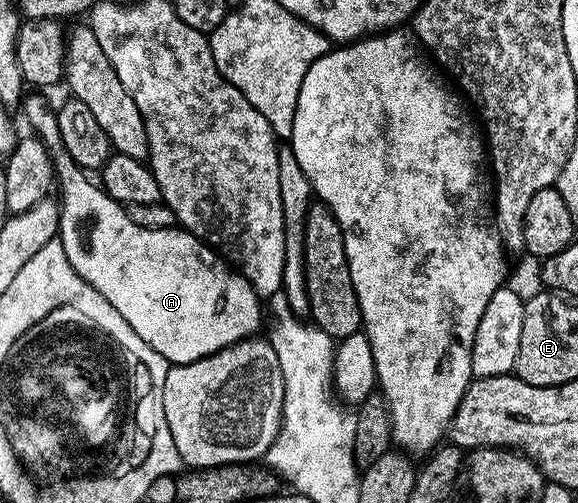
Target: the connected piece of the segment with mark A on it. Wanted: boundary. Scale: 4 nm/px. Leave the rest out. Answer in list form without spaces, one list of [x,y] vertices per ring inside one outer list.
[[[25,95],[22,101],[22,111],[28,119],[28,124],[33,133],[39,136],[40,141],[48,148],[52,156],[52,171],[55,183],[60,188],[58,203],[60,205],[60,230],[58,239],[62,242],[62,250],[66,258],[70,258],[70,266],[122,318],[130,322],[130,330],[150,346],[150,350],[158,350],[162,358],[168,360],[169,365],[189,364],[195,360],[206,358],[223,348],[229,348],[239,340],[246,340],[257,335],[260,328],[261,297],[246,282],[246,278],[233,269],[232,265],[225,262],[217,253],[213,252],[203,240],[199,240],[192,232],[185,232],[179,226],[172,228],[143,228],[129,209],[120,201],[110,198],[104,193],[103,188],[95,179],[88,180],[89,173],[79,168],[66,154],[62,146],[62,134],[58,134],[56,113],[43,100],[43,95]]]

